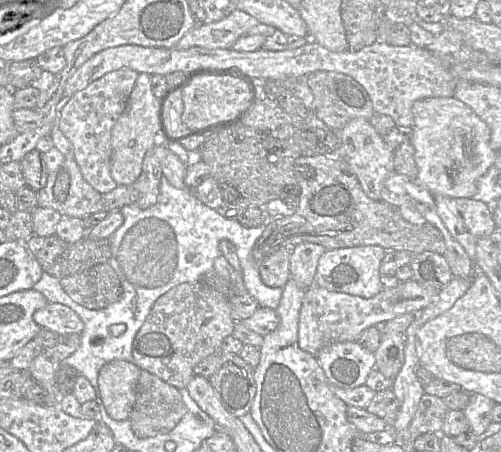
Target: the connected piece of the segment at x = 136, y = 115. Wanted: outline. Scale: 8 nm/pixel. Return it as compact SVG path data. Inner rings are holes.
M139 73L127 106L111 132L111 176L117 185L133 184L141 174L145 154L160 142L158 101L151 89L151 75Z

